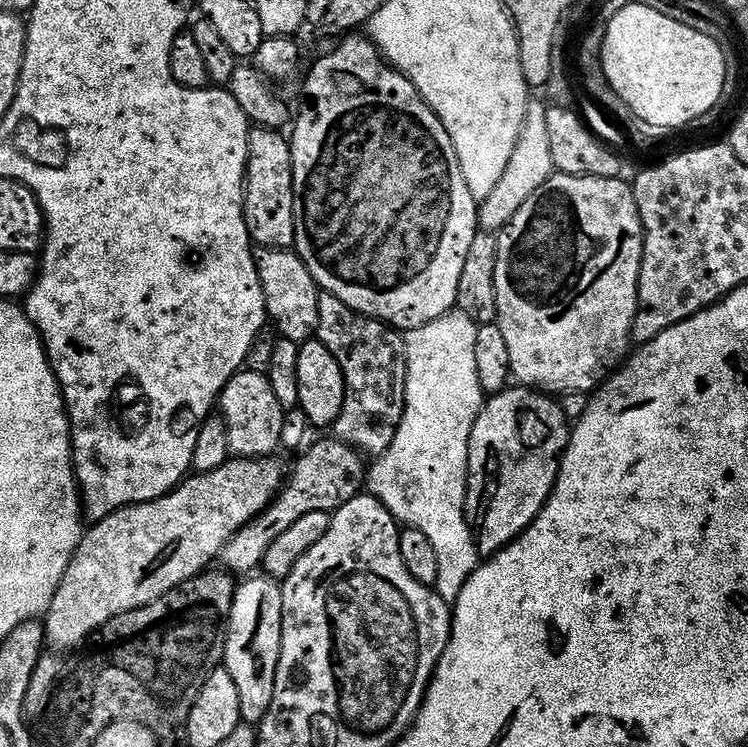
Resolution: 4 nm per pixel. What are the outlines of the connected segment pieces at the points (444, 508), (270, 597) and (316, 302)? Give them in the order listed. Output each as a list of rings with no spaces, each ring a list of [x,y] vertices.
[[[449,314],[442,320],[419,329],[413,340],[406,344],[408,353],[408,377],[406,378],[406,402],[404,417],[396,432],[390,450],[375,461],[376,469],[371,469],[371,495],[375,496],[393,520],[409,529],[421,532],[430,542],[436,555],[436,583],[438,590],[448,599],[455,601],[464,584],[477,571],[478,549],[474,533],[466,515],[468,503],[468,447],[470,434],[474,430],[480,411],[486,403],[484,387],[480,385],[478,370],[478,334],[480,328],[471,315]]]
[[[256,578],[237,585],[231,610],[226,618],[228,632],[226,628],[222,666],[238,687],[241,721],[256,728],[268,716],[274,698],[274,682],[282,648],[284,588],[281,583],[270,578],[252,579]]]
[[[268,250],[258,260],[260,281],[264,287],[264,301],[271,323],[280,327],[279,335],[286,340],[307,342],[317,335],[321,327],[321,293],[317,288],[317,277],[310,273],[307,264],[292,250]]]

